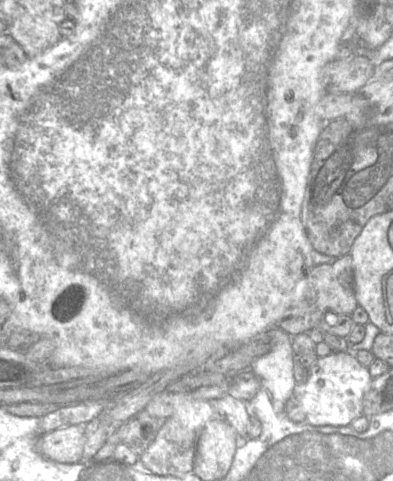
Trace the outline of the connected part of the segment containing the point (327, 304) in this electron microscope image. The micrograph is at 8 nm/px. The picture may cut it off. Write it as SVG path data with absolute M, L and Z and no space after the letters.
M351 254L342 256L333 264L315 265L309 271L302 298L279 319L276 327L294 336L311 331L327 314L351 315L358 306L355 289L353 259Z

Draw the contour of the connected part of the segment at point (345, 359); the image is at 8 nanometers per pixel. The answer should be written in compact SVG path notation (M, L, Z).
M351 351L333 352L318 357L308 368L305 382L295 385L295 395L303 412L305 422L313 426L348 426L363 414L363 397L371 381L368 368L364 367Z

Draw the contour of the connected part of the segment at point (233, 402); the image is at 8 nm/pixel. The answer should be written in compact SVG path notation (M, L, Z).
M225 393L220 398L210 400L210 403L216 415L230 424L239 436L247 436L249 428L247 402Z

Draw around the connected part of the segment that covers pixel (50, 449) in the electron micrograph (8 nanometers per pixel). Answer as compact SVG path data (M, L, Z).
M72 425L40 435L35 447L51 461L78 463L82 461L84 441L84 425Z

